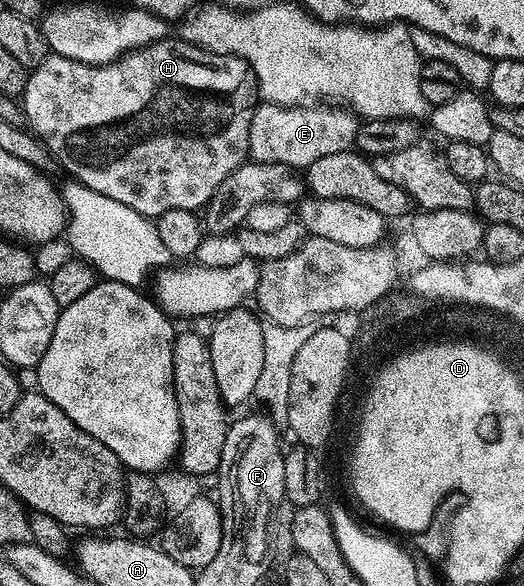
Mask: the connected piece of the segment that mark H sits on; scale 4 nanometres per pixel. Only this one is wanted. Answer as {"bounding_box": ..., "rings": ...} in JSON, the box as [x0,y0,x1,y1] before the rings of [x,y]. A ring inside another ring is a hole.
{"bounding_box":[22,37,258,217],"rings":[[[165,37],[158,40],[157,43],[147,43],[145,47],[138,47],[127,54],[121,55],[119,59],[113,60],[112,63],[83,63],[82,61],[76,61],[70,57],[62,57],[61,55],[49,53],[37,67],[31,68],[28,76],[28,84],[24,86],[22,106],[24,108],[24,117],[27,126],[30,128],[32,134],[44,144],[44,148],[53,155],[57,164],[59,164],[61,168],[65,167],[65,169],[72,174],[69,176],[71,176],[75,182],[86,185],[90,189],[94,189],[94,193],[102,193],[106,197],[114,197],[114,201],[122,201],[122,205],[130,205],[130,209],[134,209],[134,213],[142,213],[149,217],[159,217],[159,215],[166,213],[170,209],[196,211],[197,209],[203,208],[212,200],[212,194],[218,189],[218,185],[222,185],[222,181],[226,181],[226,177],[230,177],[230,173],[234,173],[234,169],[238,169],[246,162],[249,158],[248,138],[250,137],[250,121],[254,117],[258,106],[258,88],[256,85],[256,74],[252,72],[252,66],[249,65],[245,59],[240,59],[237,55],[219,55],[213,51],[202,49],[193,43],[187,43],[186,40],[179,37]]]}

